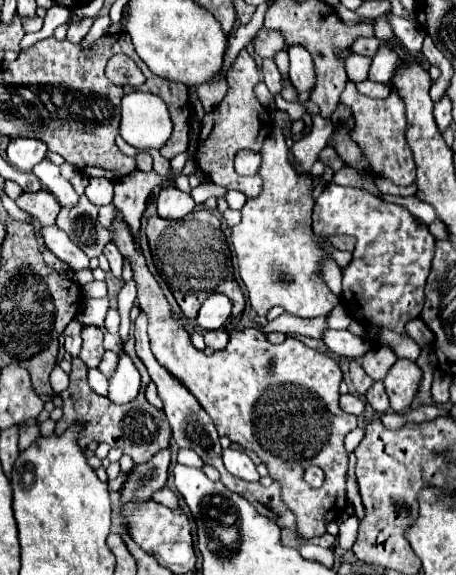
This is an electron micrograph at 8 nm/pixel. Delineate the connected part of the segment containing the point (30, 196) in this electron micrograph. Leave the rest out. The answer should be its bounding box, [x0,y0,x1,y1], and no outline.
[16,191,60,227]

